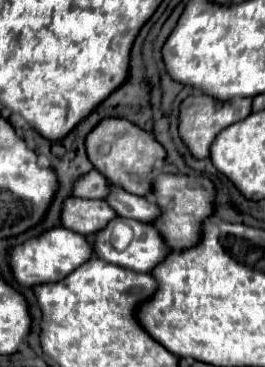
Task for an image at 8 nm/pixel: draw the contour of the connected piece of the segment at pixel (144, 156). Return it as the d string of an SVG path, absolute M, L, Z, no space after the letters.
M105 117L89 131L85 139L85 151L89 161L101 175L105 175L111 183L123 187L133 195L151 193L153 161L165 159L165 149L151 135L147 135L137 125L117 117Z

